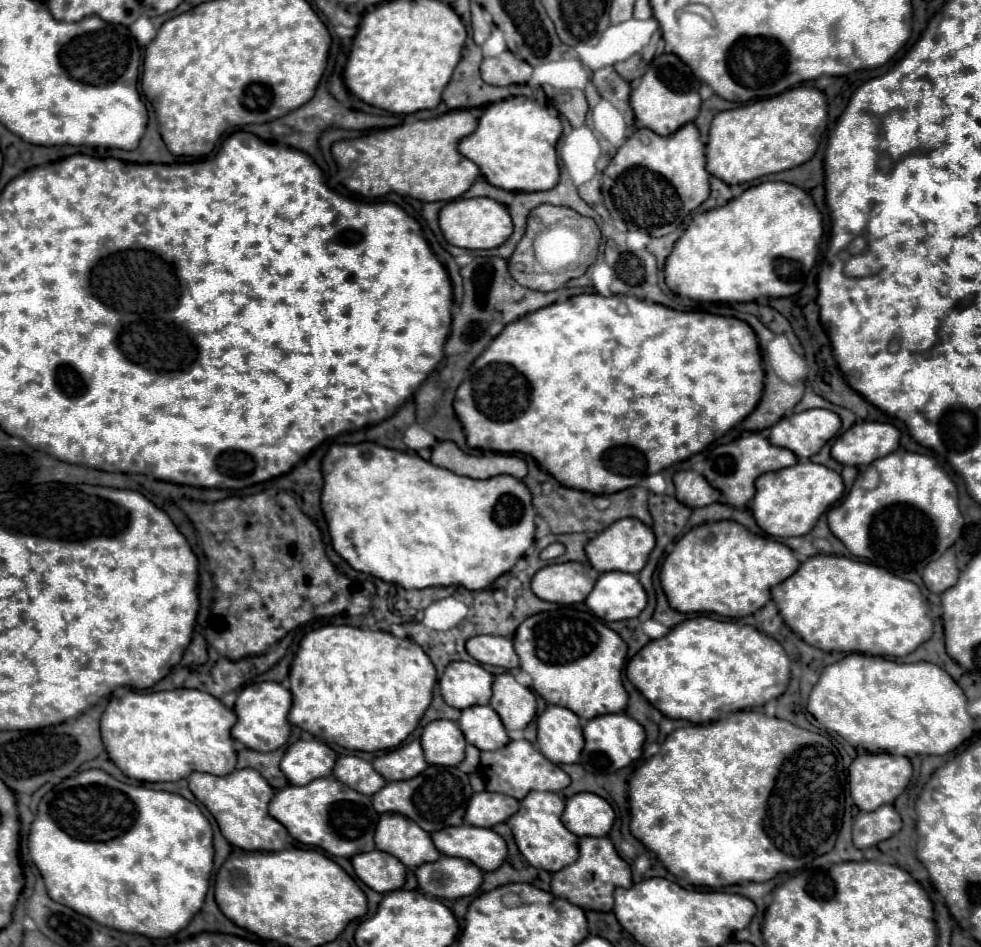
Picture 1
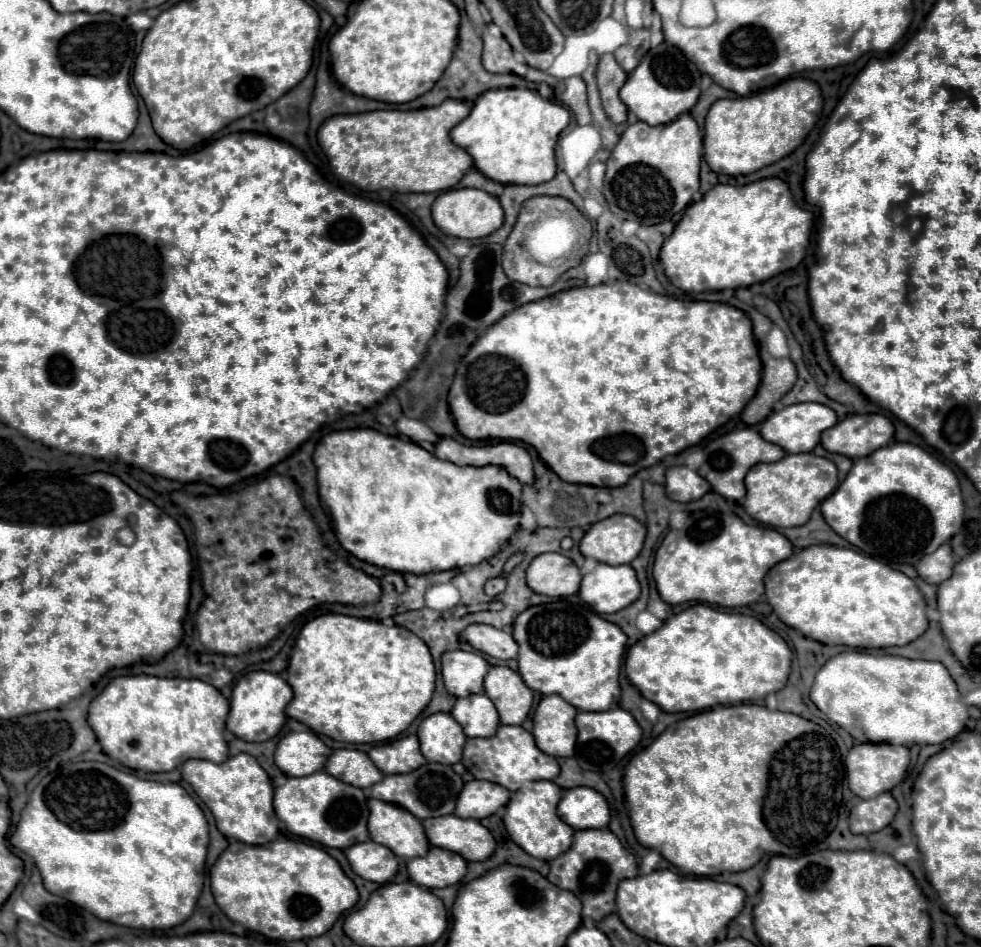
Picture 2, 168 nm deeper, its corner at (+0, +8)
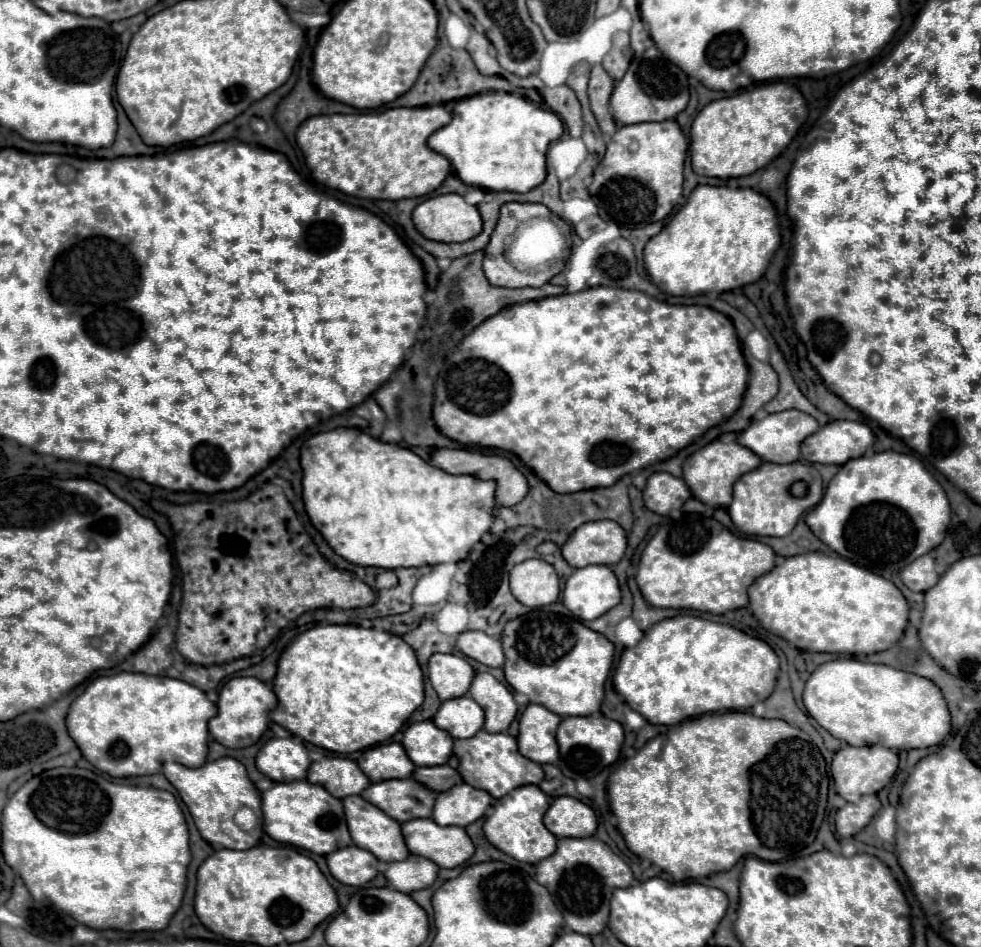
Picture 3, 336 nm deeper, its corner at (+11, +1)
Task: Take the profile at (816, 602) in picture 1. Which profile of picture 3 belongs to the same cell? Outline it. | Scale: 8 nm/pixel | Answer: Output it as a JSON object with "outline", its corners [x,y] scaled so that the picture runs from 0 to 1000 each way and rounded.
{"outline":[[[824,583],[815,587],[792,588],[789,602],[769,612],[762,621],[765,642],[771,655],[787,669],[799,674],[805,682],[824,688],[846,691],[891,691],[911,682],[926,659],[926,636],[919,625],[897,606],[869,596],[856,587]]]}

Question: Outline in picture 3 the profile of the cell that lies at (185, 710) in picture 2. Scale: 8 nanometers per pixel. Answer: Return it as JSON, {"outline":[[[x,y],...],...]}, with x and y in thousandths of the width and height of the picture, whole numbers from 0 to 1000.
{"outline":[[[122,710],[96,716],[73,741],[67,767],[84,798],[100,813],[126,822],[135,817],[159,817],[167,805],[202,811],[212,796],[212,760],[220,754],[210,733],[179,716]]]}

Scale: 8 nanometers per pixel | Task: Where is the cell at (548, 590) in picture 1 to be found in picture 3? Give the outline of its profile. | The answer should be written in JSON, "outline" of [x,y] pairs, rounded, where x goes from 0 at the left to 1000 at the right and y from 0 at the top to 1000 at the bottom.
{"outline":[[[540,589],[522,600],[520,623],[524,625],[524,631],[534,640],[557,640],[569,634],[571,612],[559,593]]]}

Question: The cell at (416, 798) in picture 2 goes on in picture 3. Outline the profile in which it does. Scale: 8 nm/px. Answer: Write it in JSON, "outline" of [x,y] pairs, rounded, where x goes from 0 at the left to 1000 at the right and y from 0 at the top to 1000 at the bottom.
{"outline":[[[422,822],[383,826],[377,828],[367,841],[406,868],[438,864],[444,845],[444,836],[430,830]]]}

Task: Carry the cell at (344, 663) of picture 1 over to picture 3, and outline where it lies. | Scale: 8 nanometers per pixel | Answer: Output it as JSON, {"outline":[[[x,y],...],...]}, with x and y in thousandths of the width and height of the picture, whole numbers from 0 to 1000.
{"outline":[[[322,659],[285,693],[279,716],[283,748],[275,760],[326,790],[357,796],[402,777],[432,741],[432,712],[422,686],[391,665]]]}

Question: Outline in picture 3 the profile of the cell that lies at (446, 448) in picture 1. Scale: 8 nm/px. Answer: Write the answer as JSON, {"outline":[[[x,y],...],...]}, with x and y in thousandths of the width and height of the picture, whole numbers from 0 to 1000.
{"outline":[[[449,473],[442,477],[440,482],[440,490],[457,501],[479,501],[485,503],[489,507],[504,507],[508,511],[506,515],[506,530],[510,534],[524,534],[528,532],[536,522],[538,522],[538,509],[532,503],[532,498],[528,498],[524,494],[524,490],[514,484],[514,482],[506,482],[506,479],[491,479],[491,477],[479,477],[479,475],[457,475],[457,473]]]}

